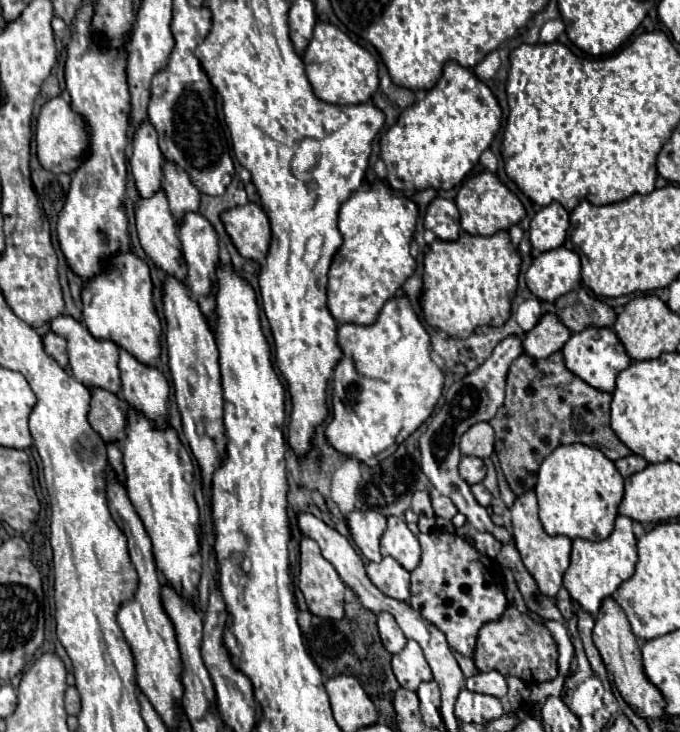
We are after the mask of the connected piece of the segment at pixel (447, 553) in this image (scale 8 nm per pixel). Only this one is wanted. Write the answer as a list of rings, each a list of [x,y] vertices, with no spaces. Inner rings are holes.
[[[445,529],[419,533],[423,557],[417,569],[411,571],[411,599],[409,605],[445,633],[453,651],[473,657],[479,629],[485,623],[497,621],[509,601],[503,591],[501,573],[495,563],[481,555],[469,541]]]

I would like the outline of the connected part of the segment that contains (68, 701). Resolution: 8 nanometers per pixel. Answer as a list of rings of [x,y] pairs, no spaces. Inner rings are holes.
[[[69,687],[65,693],[65,709],[69,715],[77,715],[81,711],[81,701],[79,701],[79,693],[75,687]]]

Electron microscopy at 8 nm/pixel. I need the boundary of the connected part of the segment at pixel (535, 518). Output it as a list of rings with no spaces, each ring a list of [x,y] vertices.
[[[525,491],[523,495],[519,495],[515,499],[515,505],[511,507],[511,535],[515,539],[517,551],[523,557],[525,567],[529,569],[529,573],[535,577],[541,593],[547,593],[549,597],[555,597],[555,593],[559,591],[561,583],[563,583],[563,573],[569,567],[569,555],[571,555],[571,539],[565,535],[547,535],[539,515],[537,515],[537,497],[535,491]]]

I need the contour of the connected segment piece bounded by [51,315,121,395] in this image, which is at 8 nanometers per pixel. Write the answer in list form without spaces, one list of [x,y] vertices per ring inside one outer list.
[[[59,315],[51,321],[51,331],[67,339],[69,349],[69,365],[73,369],[73,375],[77,381],[81,381],[85,387],[99,387],[105,391],[111,391],[115,395],[121,395],[121,373],[117,367],[119,361],[119,347],[111,341],[97,341],[89,335],[89,331],[83,327],[83,323],[73,321],[73,317]]]

